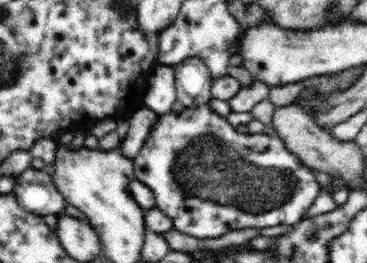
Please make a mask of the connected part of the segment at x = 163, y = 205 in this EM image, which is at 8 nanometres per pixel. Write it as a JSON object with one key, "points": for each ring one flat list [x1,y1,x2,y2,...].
{"points":[[208,103,182,112,158,115,148,139,134,160,134,177,146,184,156,198,156,207,172,219,172,227,198,239,216,239,228,231,276,225,294,225,306,215,321,186,314,171,306,167,278,137,239,133,226,117,216,114]]}

